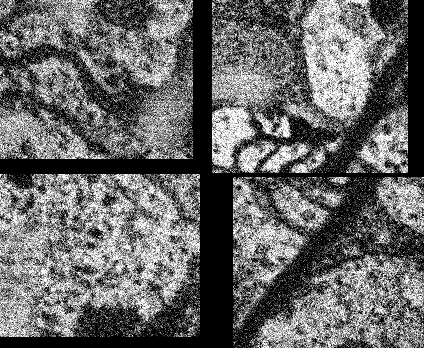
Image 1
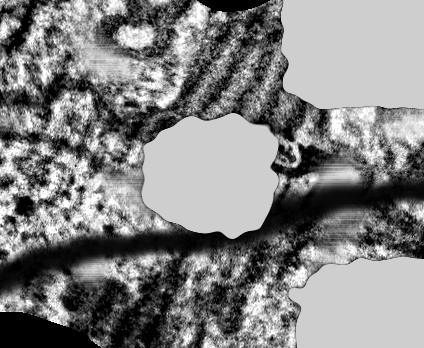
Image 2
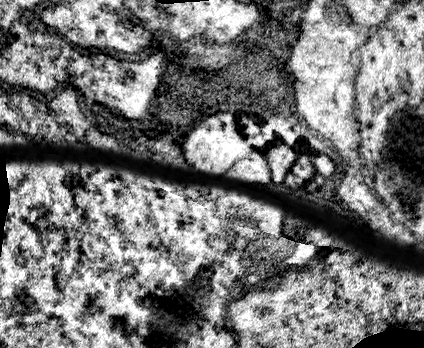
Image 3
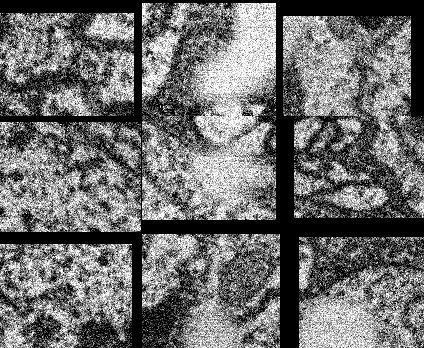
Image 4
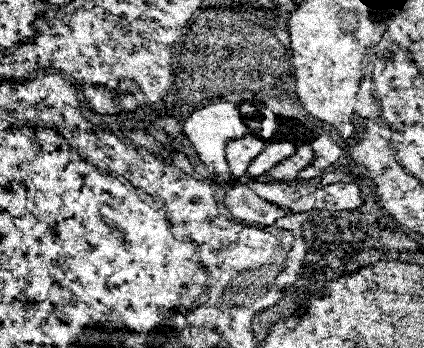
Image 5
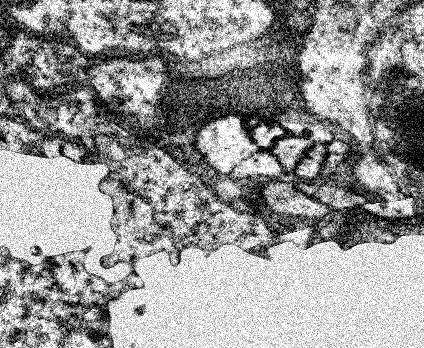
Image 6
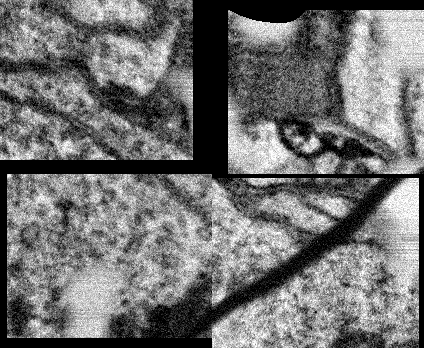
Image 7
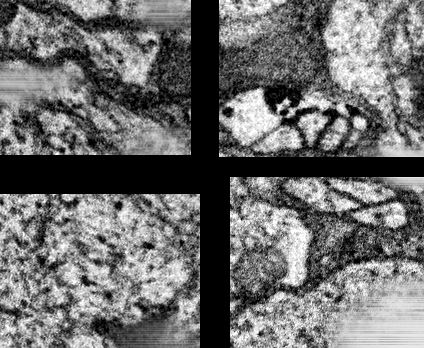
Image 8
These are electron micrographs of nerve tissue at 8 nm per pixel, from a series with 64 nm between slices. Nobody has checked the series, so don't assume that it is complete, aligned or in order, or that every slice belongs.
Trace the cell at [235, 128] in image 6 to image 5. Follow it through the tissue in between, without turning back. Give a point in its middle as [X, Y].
[209, 129]

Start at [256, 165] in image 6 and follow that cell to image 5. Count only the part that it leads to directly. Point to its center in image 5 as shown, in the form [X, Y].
[239, 153]

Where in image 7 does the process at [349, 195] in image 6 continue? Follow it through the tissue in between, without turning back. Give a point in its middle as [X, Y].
[341, 208]

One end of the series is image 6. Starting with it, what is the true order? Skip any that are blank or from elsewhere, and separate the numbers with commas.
6, 8, 3, 7, 4, 2, 1, 5

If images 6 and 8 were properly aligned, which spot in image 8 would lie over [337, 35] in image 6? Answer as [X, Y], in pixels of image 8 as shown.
[363, 9]

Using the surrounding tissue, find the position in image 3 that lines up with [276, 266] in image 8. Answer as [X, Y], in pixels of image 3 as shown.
[282, 245]

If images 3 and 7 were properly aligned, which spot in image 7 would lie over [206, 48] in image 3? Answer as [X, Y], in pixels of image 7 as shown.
[254, 55]

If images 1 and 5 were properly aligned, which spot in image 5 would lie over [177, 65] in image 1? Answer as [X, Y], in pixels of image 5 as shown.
[171, 80]

